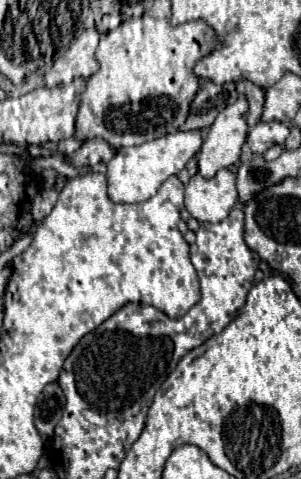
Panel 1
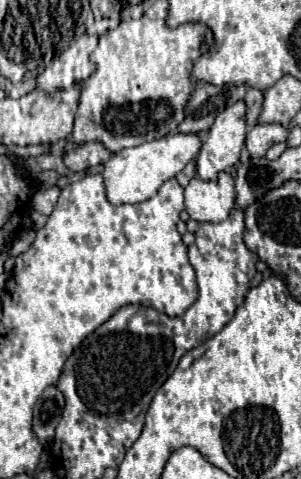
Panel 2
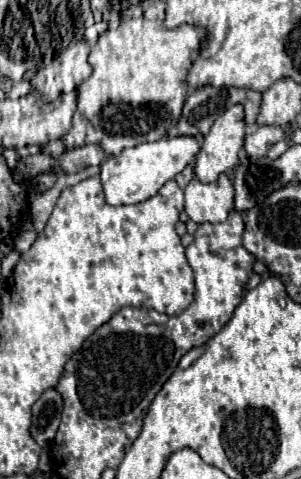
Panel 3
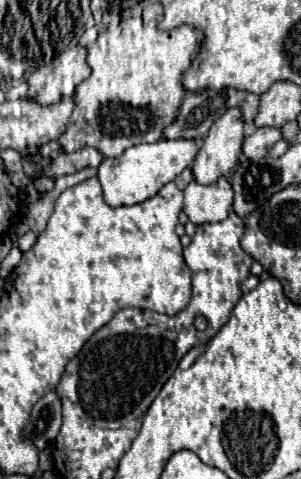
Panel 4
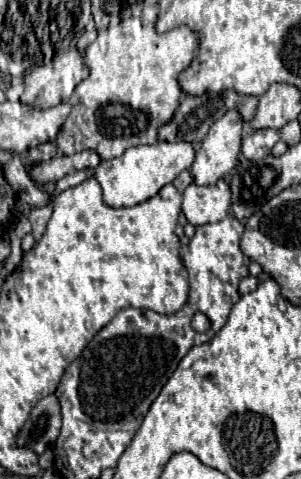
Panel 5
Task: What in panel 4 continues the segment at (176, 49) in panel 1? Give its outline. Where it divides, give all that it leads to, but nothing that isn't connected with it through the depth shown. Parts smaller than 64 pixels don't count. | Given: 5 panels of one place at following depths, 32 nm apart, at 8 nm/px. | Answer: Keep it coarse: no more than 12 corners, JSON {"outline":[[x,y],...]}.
{"outline":[[122,20],[88,48],[58,138],[116,158],[160,140],[202,40]]}

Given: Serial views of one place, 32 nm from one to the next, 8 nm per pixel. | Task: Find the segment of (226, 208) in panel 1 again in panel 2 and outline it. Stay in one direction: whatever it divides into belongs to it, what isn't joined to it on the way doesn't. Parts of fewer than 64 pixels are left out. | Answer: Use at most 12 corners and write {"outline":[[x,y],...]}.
{"outline":[[198,176],[184,188],[196,222],[222,222],[234,208],[234,180]]}

